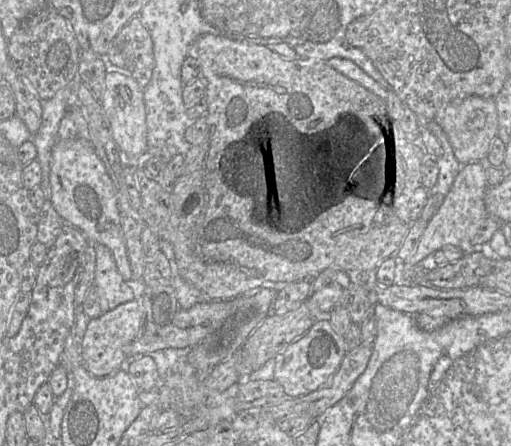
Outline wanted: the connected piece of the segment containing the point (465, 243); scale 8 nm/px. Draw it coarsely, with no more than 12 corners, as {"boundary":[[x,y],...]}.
{"boundary":[[481,162],[461,166],[398,282],[443,246],[473,248],[488,217]]}

